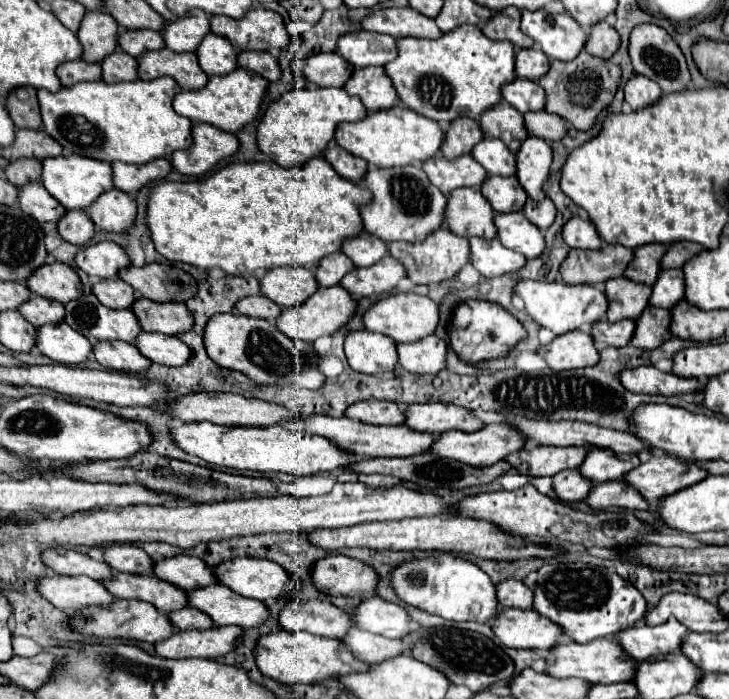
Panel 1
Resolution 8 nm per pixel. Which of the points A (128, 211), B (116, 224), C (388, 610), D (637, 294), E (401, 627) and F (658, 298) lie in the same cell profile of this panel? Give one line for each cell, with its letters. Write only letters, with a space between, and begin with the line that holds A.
A B
C E
D
F

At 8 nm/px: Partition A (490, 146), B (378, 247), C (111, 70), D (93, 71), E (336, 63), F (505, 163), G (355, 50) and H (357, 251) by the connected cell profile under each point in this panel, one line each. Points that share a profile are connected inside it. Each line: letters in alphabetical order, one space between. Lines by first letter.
A F
B H
C
D
E
G

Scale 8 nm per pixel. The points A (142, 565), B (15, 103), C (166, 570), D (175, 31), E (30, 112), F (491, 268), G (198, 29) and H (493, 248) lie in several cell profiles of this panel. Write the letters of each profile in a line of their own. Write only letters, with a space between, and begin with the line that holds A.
A
B E
C
D G
F H

